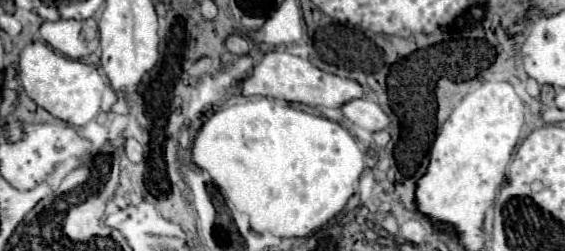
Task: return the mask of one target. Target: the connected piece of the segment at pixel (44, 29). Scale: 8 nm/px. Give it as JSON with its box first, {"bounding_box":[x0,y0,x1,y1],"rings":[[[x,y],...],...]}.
{"bounding_box":[40,19,100,59],"rings":[[[60,19],[54,23],[44,21],[40,27],[40,35],[48,45],[72,59],[84,59],[96,53],[100,45],[98,25],[94,19]]]}

